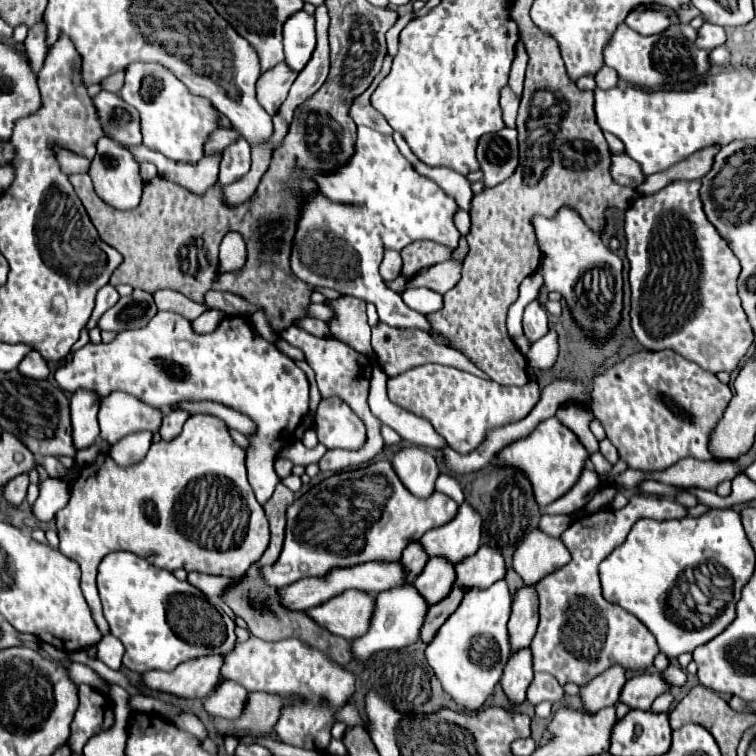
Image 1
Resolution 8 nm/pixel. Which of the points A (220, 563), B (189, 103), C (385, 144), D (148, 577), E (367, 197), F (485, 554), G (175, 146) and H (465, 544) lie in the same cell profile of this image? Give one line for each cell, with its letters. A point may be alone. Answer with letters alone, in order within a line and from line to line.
A
B G
C E
D
F
H

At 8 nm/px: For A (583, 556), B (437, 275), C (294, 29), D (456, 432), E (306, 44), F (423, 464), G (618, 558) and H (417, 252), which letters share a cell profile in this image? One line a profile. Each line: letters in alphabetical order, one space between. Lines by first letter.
A
B
C E
D
F
G
H

